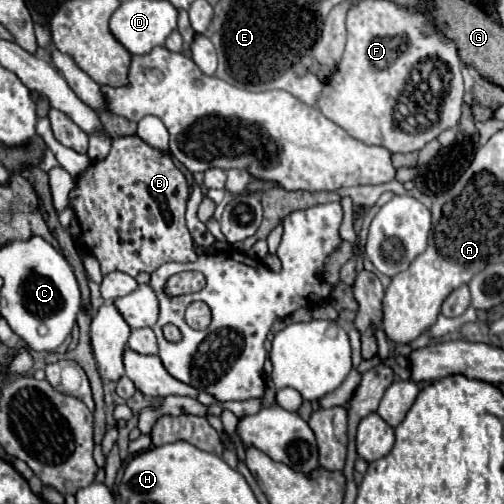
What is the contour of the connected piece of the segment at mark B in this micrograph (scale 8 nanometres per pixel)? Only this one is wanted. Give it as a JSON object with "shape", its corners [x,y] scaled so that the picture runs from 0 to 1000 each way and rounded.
{"shape":[[[276,270],[224,278],[220,302],[196,321],[181,321],[169,341],[149,357],[137,381],[137,405],[153,425],[161,448],[161,472],[181,508],[192,512],[200,544],[240,536],[256,548],[276,540],[304,540],[327,520],[383,520],[391,512],[387,484],[367,444],[367,409],[375,393],[375,365],[363,341],[343,325],[331,302],[308,298]]]}

